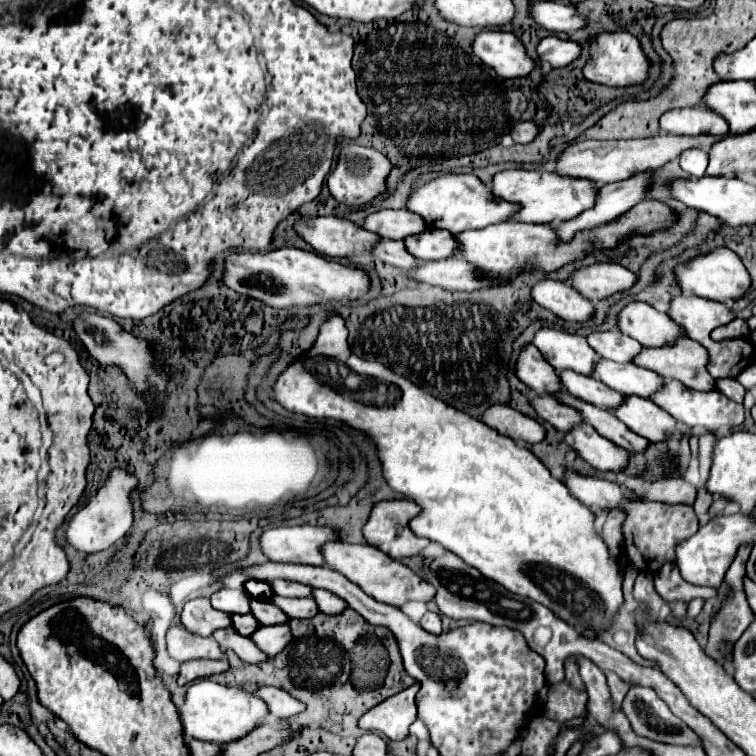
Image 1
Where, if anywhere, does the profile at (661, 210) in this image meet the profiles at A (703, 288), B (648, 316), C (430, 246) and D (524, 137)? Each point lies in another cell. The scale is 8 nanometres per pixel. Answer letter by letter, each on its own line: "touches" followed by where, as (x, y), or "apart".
A: apart
B: apart
C: touches (459, 243)
D: apart

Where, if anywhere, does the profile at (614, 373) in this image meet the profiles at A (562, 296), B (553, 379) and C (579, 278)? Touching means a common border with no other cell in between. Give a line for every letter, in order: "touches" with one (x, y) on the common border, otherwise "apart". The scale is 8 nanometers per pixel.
A: apart
B: apart
C: apart

